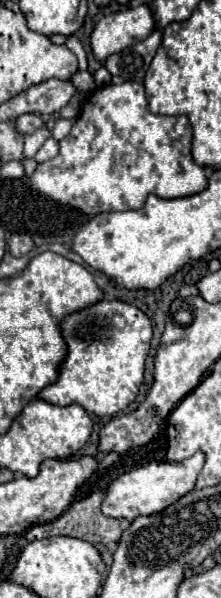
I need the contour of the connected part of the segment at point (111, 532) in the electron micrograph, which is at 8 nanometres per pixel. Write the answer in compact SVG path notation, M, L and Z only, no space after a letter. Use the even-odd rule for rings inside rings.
M92 493L86 499L80 499L76 503L72 503L60 517L56 517L50 523L42 523L42 525L34 525L26 531L26 539L28 541L36 541L36 539L46 539L46 537L54 537L54 535L66 535L66 537L76 537L76 539L84 539L92 545L102 545L106 549L114 549L114 545L120 541L120 535L128 529L128 521L126 519L110 519L106 515L102 515L100 511L100 501L102 501L102 493Z

